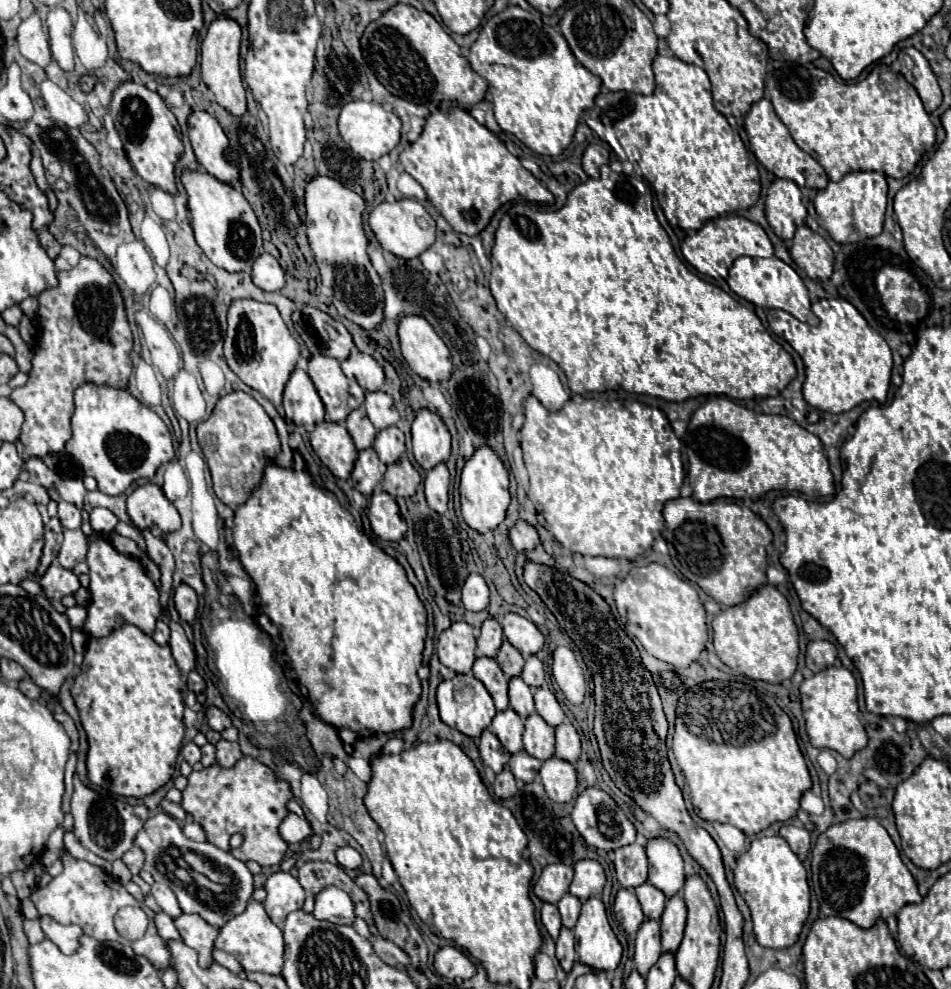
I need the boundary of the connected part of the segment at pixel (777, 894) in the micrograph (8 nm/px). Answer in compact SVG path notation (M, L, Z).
M780 835L750 843L750 849L736 859L734 885L750 907L754 935L762 947L786 949L796 943L810 911L810 887L804 865Z

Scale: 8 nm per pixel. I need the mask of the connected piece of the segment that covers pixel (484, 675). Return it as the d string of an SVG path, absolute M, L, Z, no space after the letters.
M480 657L474 663L474 677L484 683L498 711L508 709L508 677L504 677L498 663L490 657Z

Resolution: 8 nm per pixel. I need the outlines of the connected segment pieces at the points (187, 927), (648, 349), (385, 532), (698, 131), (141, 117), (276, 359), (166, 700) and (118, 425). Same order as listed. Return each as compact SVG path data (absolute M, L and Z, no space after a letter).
M180 913L174 917L174 925L182 937L182 941L198 953L198 963L208 967L212 959L212 947L218 929L208 925L198 913Z
M602 165L600 177L576 185L568 193L566 205L558 211L540 213L536 209L530 209L528 205L512 205L512 209L502 217L496 229L496 243L492 247L490 261L492 264L490 291L498 303L498 309L506 315L508 323L522 335L522 339L534 351L558 363L558 367L566 373L568 387L574 393L608 391L618 387L628 393L644 393L666 401L684 401L698 395L726 395L732 399L752 399L774 397L796 377L796 367L790 353L770 337L770 333L764 329L756 313L746 309L742 303L738 303L720 287L702 281L678 259L668 233L662 229L654 215L652 189L646 185L646 181L638 179L636 175L614 173L608 165Z
M380 487L370 499L368 519L374 533L384 541L400 541L406 537L406 521L402 519L396 501Z
M656 55L652 65L656 89L650 97L624 91L602 93L598 97L598 107L624 107L628 111L620 113L620 119L616 120L606 113L586 111L582 115L584 122L601 140L609 144L620 160L629 161L634 172L654 187L656 199L670 225L682 229L700 229L712 217L752 207L758 201L761 192L759 171L746 151L740 135L728 125L726 117L714 109L706 71L698 65L684 63L678 57L662 55Z
M122 83L112 97L110 117L114 119L114 127L124 143L124 151L134 171L156 189L162 189L170 195L176 195L176 163L184 153L182 131L174 117L174 113L166 107L162 97L144 85L138 83Z
M234 301L228 309L228 333L224 357L230 369L254 391L262 393L274 405L282 403L282 391L300 359L300 345L290 335L278 309L258 301Z
M122 625L108 637L88 641L80 675L72 685L72 697L88 735L90 749L86 765L88 777L94 785L116 795L140 799L170 781L186 729L183 721L183 687L182 671L178 669L170 647L158 645L150 635L142 633L134 625Z
M82 385L74 393L76 411L72 415L72 439L66 451L82 465L88 477L94 477L98 489L106 495L122 495L130 483L152 479L156 469L174 459L174 445L162 419L128 391L114 387Z

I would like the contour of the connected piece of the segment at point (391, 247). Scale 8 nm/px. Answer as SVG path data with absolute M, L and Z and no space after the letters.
M400 199L400 201L394 201L394 203L380 203L370 213L368 223L370 223L370 229L374 231L376 239L380 241L382 249L396 255L396 257L402 257L402 259L418 257L422 251L430 249L434 245L434 239L436 239L434 219L414 199Z

